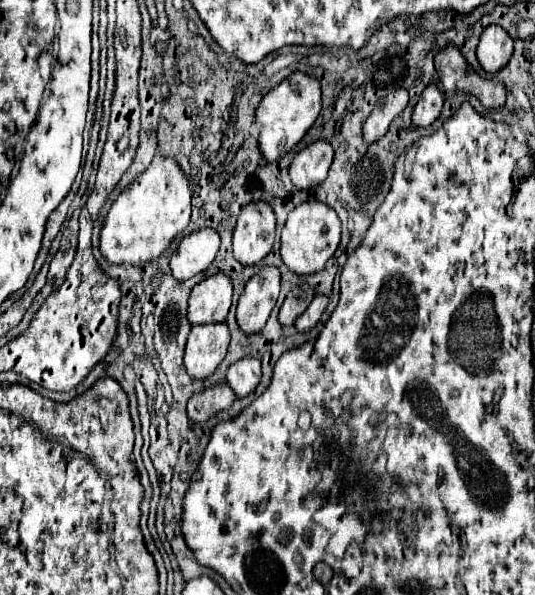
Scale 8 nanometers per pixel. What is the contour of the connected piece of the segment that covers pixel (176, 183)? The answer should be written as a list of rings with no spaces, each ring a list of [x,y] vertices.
[[[156,154],[152,164],[142,174],[138,174],[136,180],[132,184],[128,184],[110,204],[110,210],[108,210],[102,230],[100,230],[100,252],[112,264],[128,262],[134,266],[142,266],[146,262],[152,262],[168,248],[168,244],[174,240],[174,236],[186,228],[184,222],[190,222],[190,198],[192,198],[192,192],[190,192],[186,174],[180,168],[180,164],[172,156]]]

